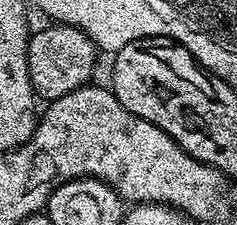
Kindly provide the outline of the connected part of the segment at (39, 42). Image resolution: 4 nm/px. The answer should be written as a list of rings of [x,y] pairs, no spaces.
[[[44,25],[48,26],[42,27],[37,34],[35,31],[28,39],[28,71],[35,97],[51,100],[93,81],[92,69],[96,66],[98,51],[90,36],[76,26]]]

